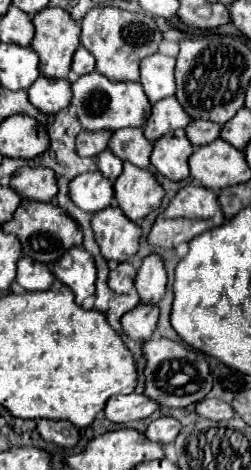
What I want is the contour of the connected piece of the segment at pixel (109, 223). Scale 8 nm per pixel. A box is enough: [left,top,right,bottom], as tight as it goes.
[92,206,142,262]

